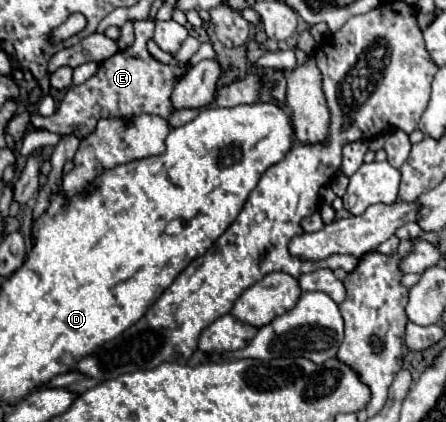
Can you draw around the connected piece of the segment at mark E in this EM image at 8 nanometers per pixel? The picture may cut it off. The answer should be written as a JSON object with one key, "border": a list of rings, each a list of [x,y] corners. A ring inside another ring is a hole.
{"border":[[[149,19],[133,21],[133,29],[135,29],[135,43],[129,49],[119,51],[113,57],[105,59],[99,65],[97,75],[91,77],[89,81],[67,89],[58,110],[51,117],[33,113],[31,125],[37,129],[59,133],[59,135],[75,133],[81,139],[95,129],[95,123],[99,117],[133,117],[139,113],[151,113],[151,115],[159,115],[167,119],[171,127],[179,127],[191,121],[199,113],[199,109],[173,111],[171,101],[169,101],[169,95],[177,83],[177,77],[183,75],[187,69],[177,67],[177,65],[165,65],[149,55],[147,41],[153,37],[155,21],[149,21]]]}

